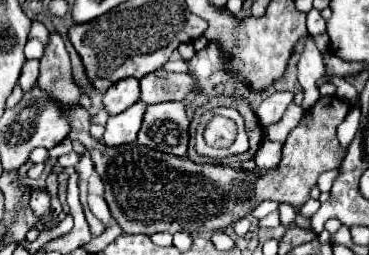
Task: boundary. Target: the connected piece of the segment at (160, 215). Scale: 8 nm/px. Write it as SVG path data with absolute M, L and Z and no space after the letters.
M53 29L49 31L49 43L45 45L37 85L51 91L63 103L73 105L69 107L71 131L67 137L71 141L81 141L91 153L95 171L105 183L105 201L111 209L111 215L125 233L213 233L249 215L249 211L253 211L265 199L289 203L295 211L299 211L309 199L309 191L317 183L319 175L337 169L345 157L345 151L335 137L335 131L337 125L347 117L351 105L335 95L321 97L309 111L305 111L301 123L289 133L283 145L283 159L279 167L267 173L249 173L227 165L199 165L189 161L187 157L153 151L139 143L107 147L91 137L91 115L83 107L77 107L75 99L79 97L79 91L71 83L69 71L71 61L65 43L61 35Z

